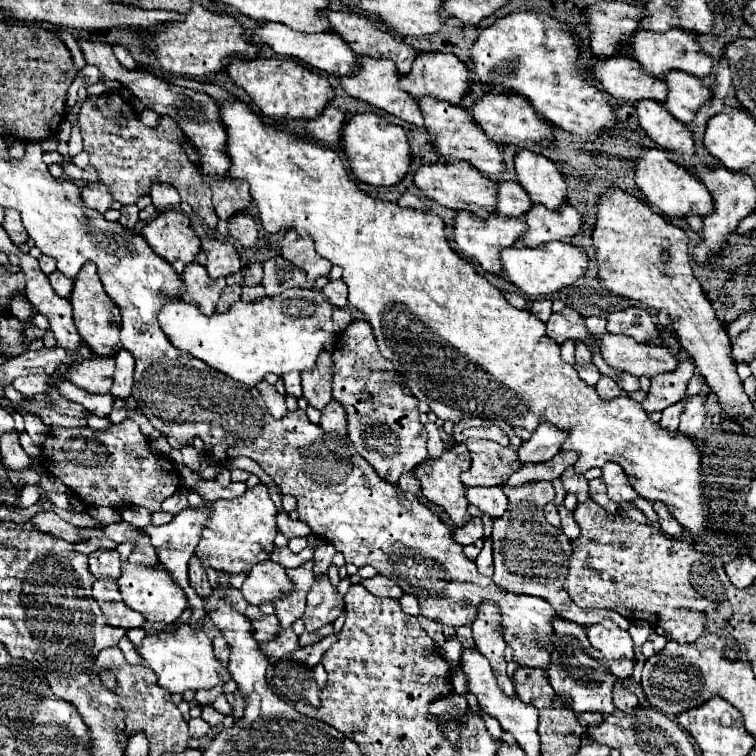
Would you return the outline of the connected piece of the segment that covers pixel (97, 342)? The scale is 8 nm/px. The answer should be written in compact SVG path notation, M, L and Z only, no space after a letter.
M86 262L80 268L78 276L74 278L70 304L74 308L74 322L76 322L78 334L90 344L90 348L96 356L106 358L108 352L112 352L112 344L118 344L118 340L120 340L122 316L120 316L120 310L112 304L112 300L108 300L104 288L102 288L102 282L98 278L98 272L96 272L96 264Z

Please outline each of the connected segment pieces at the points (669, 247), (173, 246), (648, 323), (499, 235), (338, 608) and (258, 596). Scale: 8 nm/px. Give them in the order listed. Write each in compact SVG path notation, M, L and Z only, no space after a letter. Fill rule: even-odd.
M612 188L610 192L604 192L598 208L600 212L592 240L598 250L602 286L654 310L666 310L682 348L694 360L698 374L718 396L718 404L724 408L726 416L748 420L754 414L754 408L742 388L740 376L736 374L736 364L730 356L730 338L724 328L720 328L710 302L692 274L686 234L678 226L666 222L666 218L656 214L648 204L622 190ZM662 252L668 252L668 260L662 260Z
M180 210L160 212L142 228L142 236L176 272L182 272L184 264L190 264L200 250L200 238Z
M626 308L620 312L612 312L606 320L608 320L606 330L610 334L632 336L638 342L652 342L652 344L662 342L652 316L642 308Z
M458 212L456 218L456 226L454 226L454 242L458 244L458 248L462 250L462 254L470 254L472 260L476 260L484 272L490 274L502 274L504 266L500 262L500 252L504 248L512 248L518 244L518 240L526 234L528 226L524 218L508 218L508 216L500 216L494 214L486 220L470 214L470 212Z
M316 576L308 592L306 612L302 616L308 632L320 630L324 624L332 624L344 610L344 600L328 576Z
M272 560L256 564L242 586L246 602L256 606L260 602L272 602L278 596L286 596L290 590L292 582L286 578L286 570Z

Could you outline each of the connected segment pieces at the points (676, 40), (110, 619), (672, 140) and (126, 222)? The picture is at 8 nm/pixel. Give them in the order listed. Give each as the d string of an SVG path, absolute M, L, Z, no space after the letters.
M672 28L666 34L656 34L656 32L648 32L648 30L638 30L632 34L630 42L628 42L628 54L638 58L640 64L644 66L644 70L652 72L654 76L666 76L672 70L678 72L686 72L692 74L696 78L704 78L710 76L712 72L712 56L708 52L702 50L702 46L696 40L696 34L688 32L688 30L680 30L680 28Z
M102 602L100 604L104 616L106 616L106 624L110 626L118 626L118 628L138 628L144 626L144 618L138 616L138 612L132 612L128 606L124 606L124 602Z
M642 100L636 102L634 108L642 130L664 150L688 156L696 152L692 130L684 122L674 118L664 106L656 104L654 100Z
M132 204L132 206L122 206L122 210L120 210L120 224L124 226L124 228L134 228L136 226L136 222L138 222L138 206L136 204Z

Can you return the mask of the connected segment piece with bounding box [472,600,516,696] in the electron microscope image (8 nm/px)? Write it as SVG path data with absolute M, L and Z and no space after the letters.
M484 600L484 604L478 606L476 620L472 624L476 648L486 660L492 664L494 676L498 680L498 686L506 696L514 696L514 684L506 676L506 662L504 662L504 648L506 642L500 632L500 608L492 600Z

